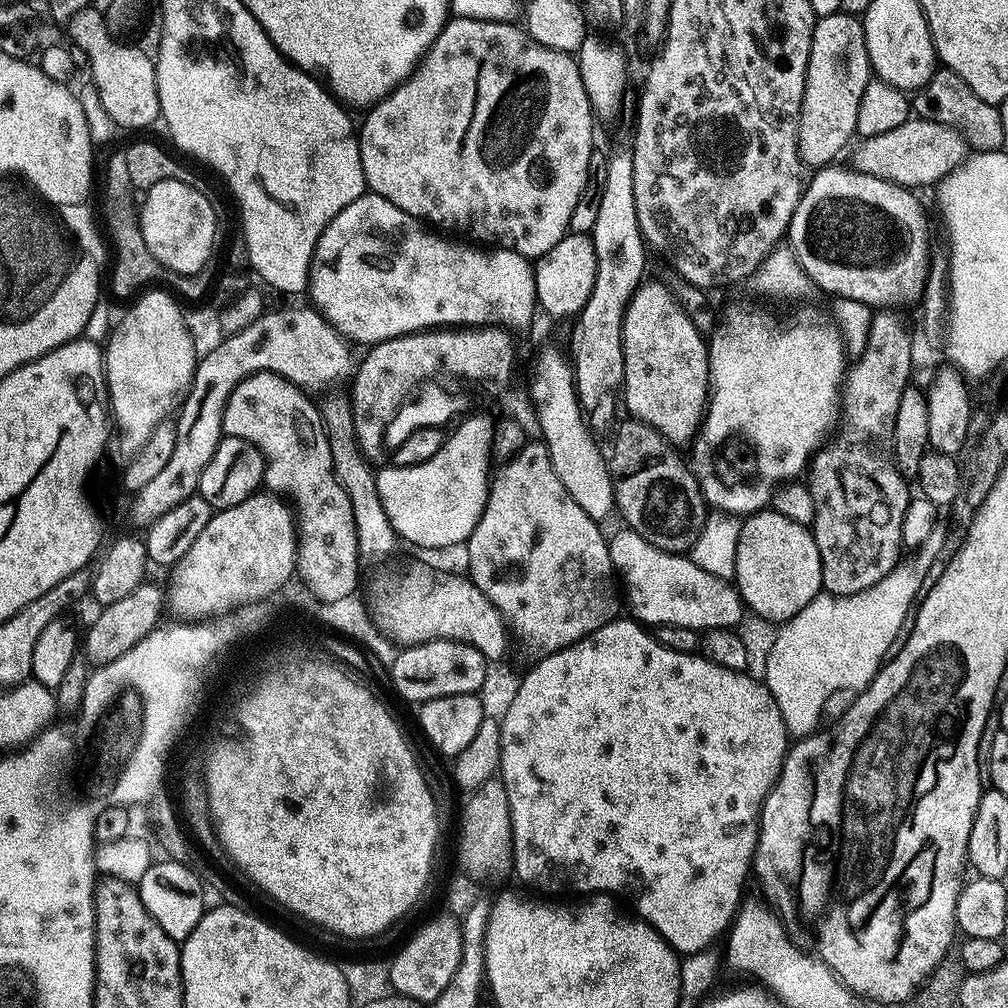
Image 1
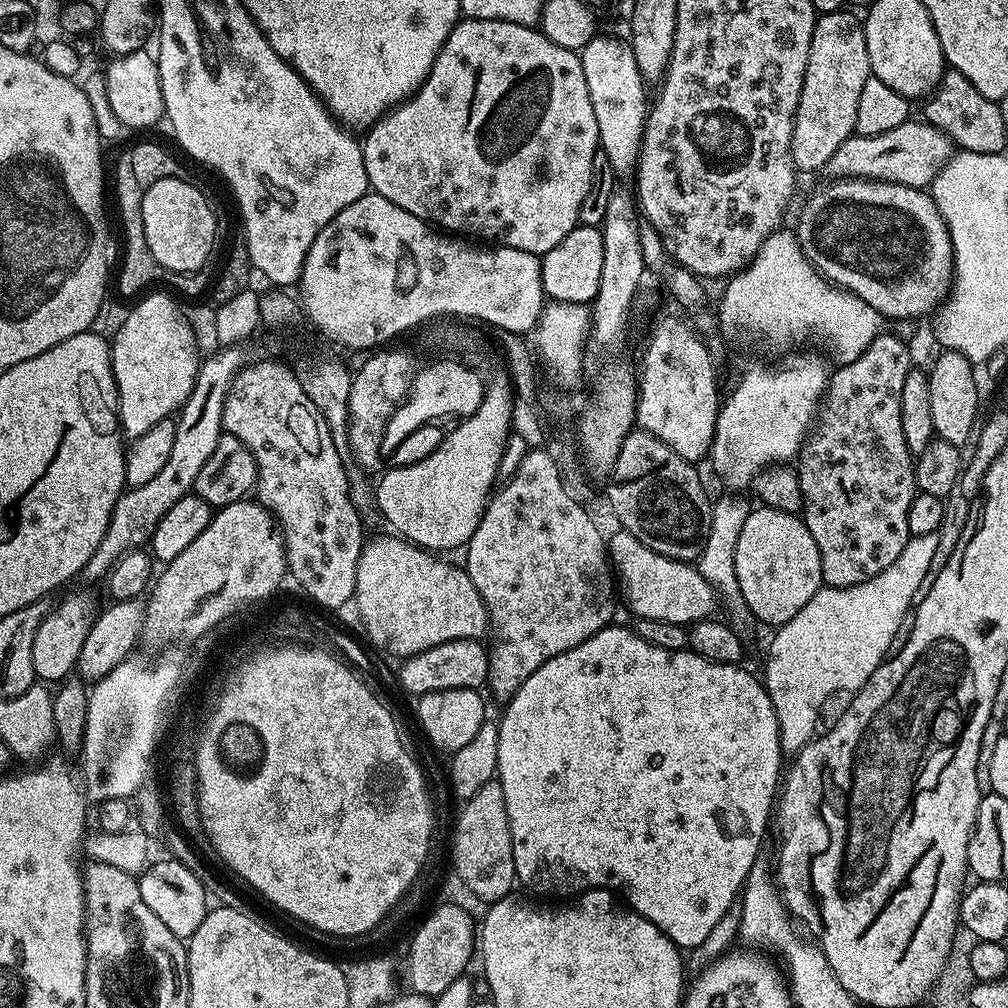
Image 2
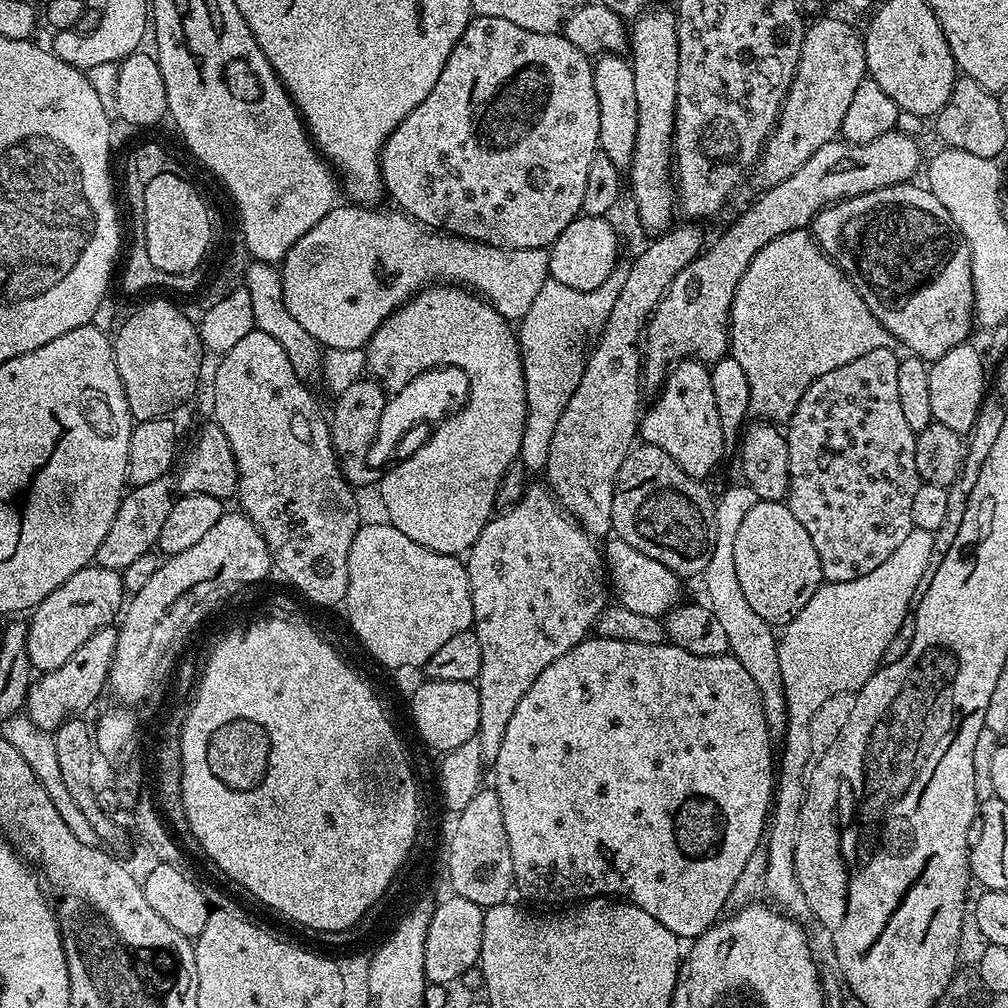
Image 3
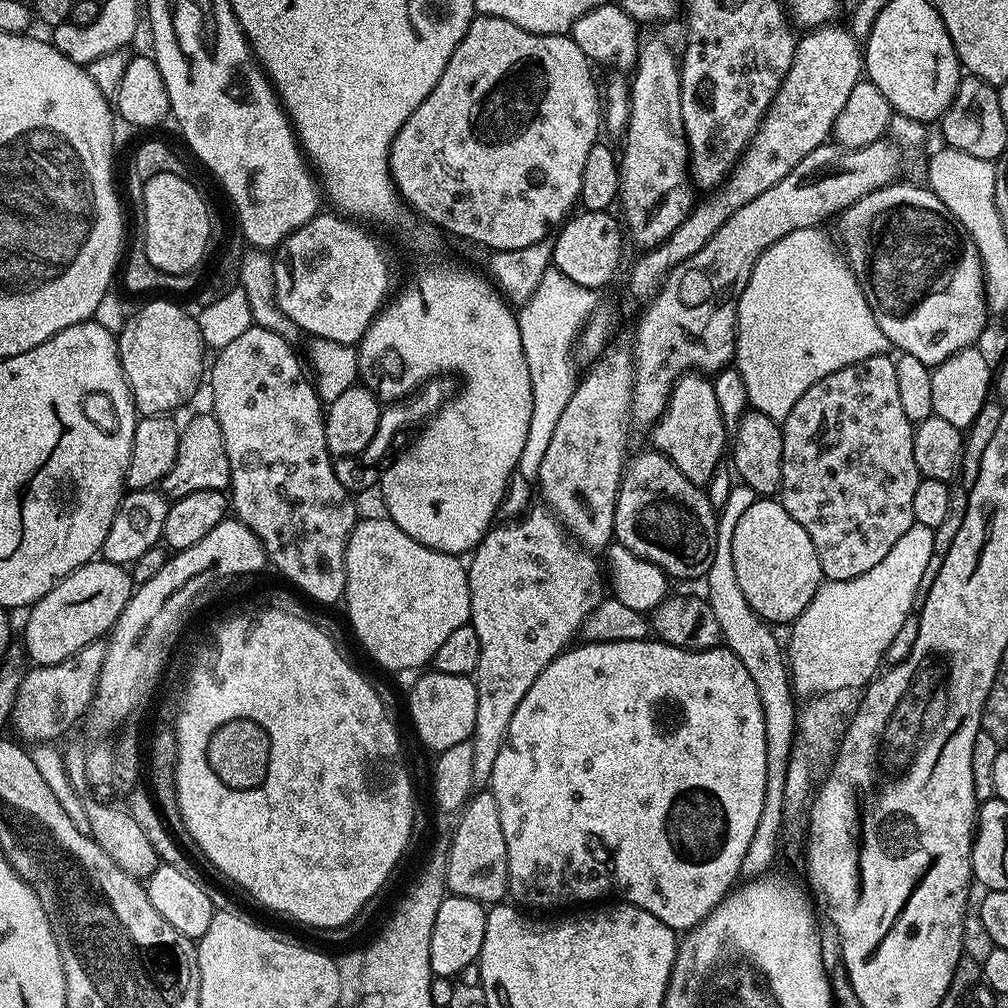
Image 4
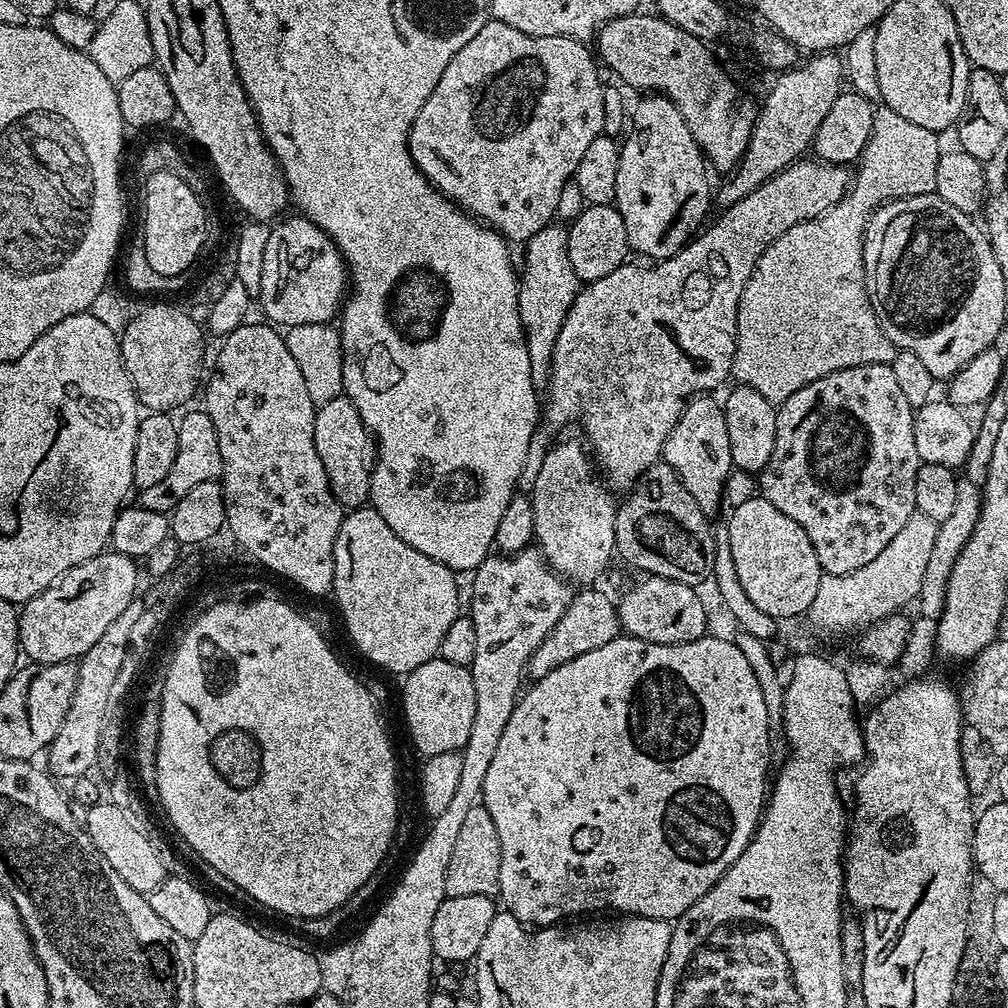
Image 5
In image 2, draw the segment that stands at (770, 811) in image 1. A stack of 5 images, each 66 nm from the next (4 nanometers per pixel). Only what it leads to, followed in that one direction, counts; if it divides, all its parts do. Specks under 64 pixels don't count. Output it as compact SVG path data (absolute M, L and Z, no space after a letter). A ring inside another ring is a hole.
M805 748L791 764L792 769L786 772L786 792L782 794L784 841L780 844L778 887L791 915L797 916L813 932L815 943L822 946L824 936L828 936L828 920L824 920L824 904L820 904L820 892L816 892L816 876L812 876L812 868L816 868L816 860L824 856L820 848L832 844L832 836L828 836L828 816L824 816L824 800L828 800L828 788L832 788L832 772L828 772L828 764L816 760L816 752L808 756Z

